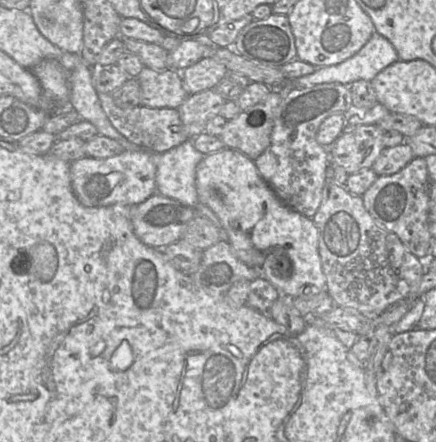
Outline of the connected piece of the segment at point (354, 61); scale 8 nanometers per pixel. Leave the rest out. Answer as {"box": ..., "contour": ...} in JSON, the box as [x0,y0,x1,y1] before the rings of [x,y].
{"box":[271,31,398,92],"contour":[[[375,31],[368,42],[347,60],[332,66],[319,67],[309,75],[290,79],[279,89],[271,88],[286,92],[322,83],[340,83],[349,86],[357,80],[371,81],[378,73],[398,60],[393,45]]]}

